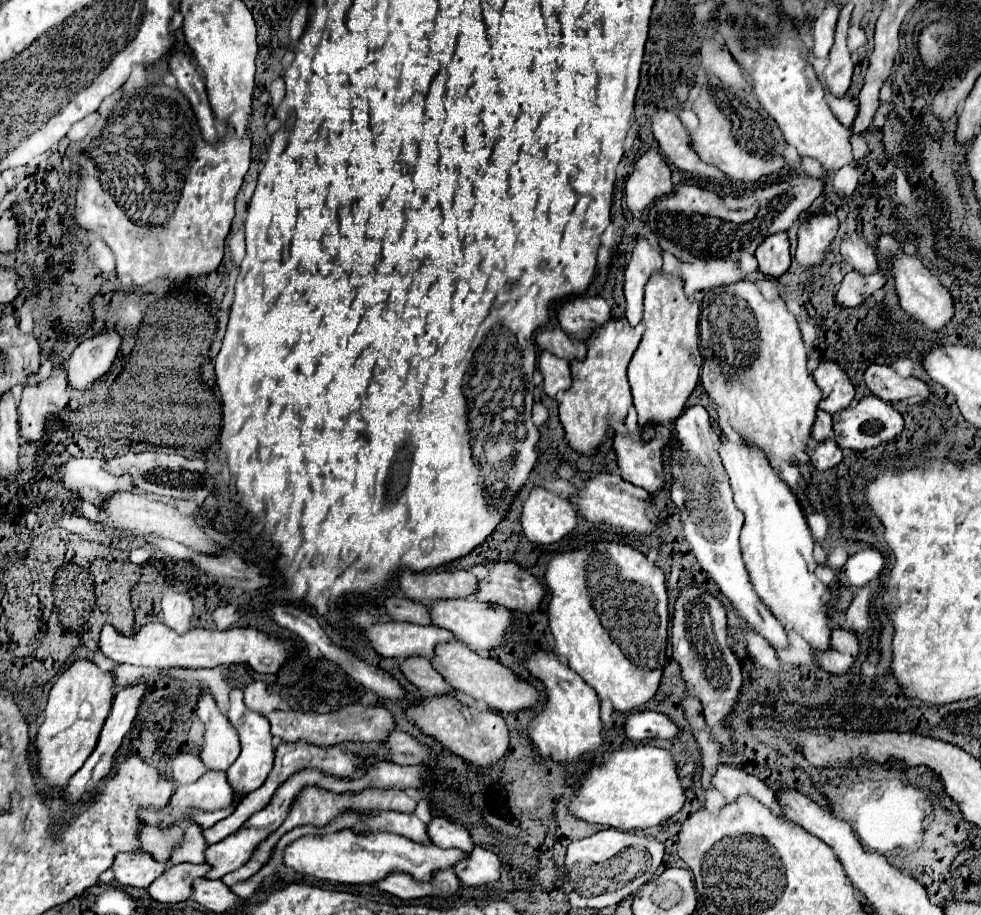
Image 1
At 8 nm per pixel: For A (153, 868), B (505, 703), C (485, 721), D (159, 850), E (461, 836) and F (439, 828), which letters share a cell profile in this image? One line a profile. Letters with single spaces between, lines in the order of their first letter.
A
B
C
D
E F

